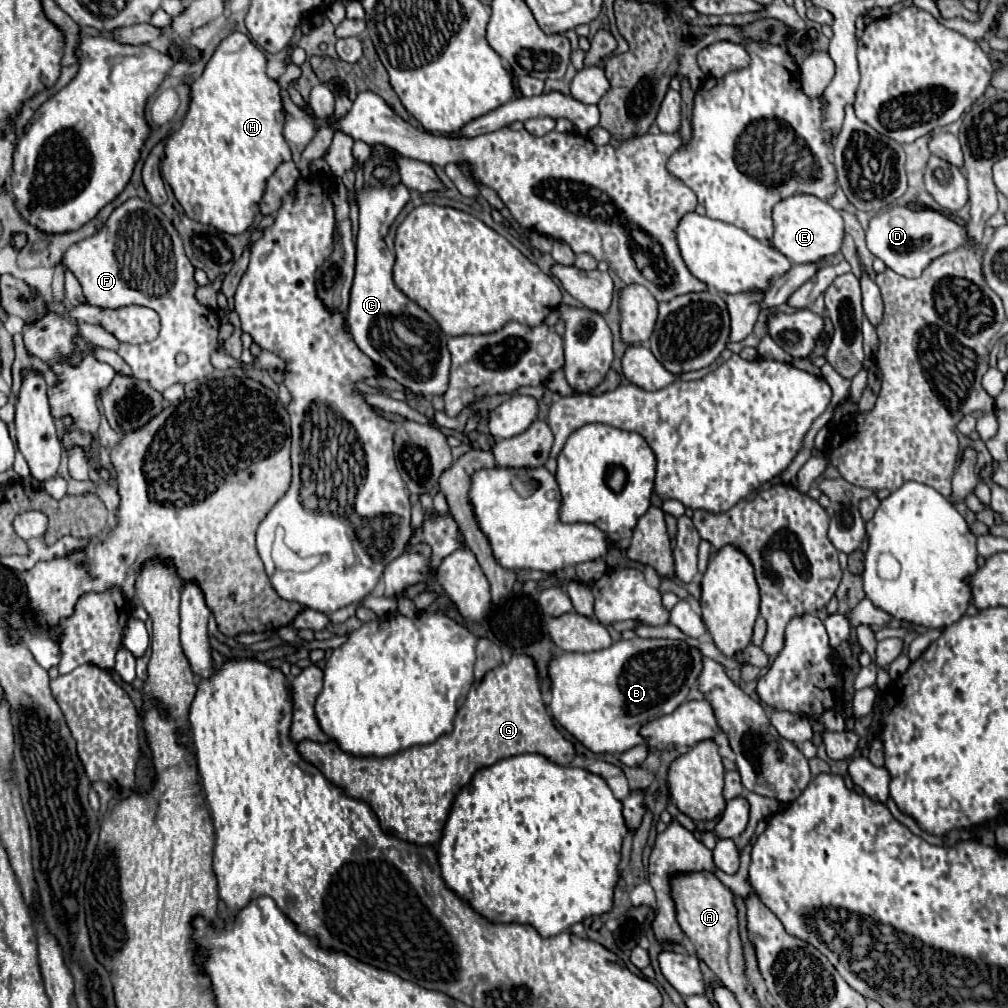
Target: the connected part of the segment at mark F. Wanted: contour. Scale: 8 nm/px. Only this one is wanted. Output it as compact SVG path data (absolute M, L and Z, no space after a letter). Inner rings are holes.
M129 198L119 208L113 210L105 226L95 236L73 244L61 258L61 264L65 266L65 270L73 272L79 284L83 286L87 304L97 306L101 310L119 310L119 308L135 304L135 306L147 306L159 314L161 330L153 342L119 344L117 348L117 354L131 366L135 378L145 380L149 382L151 388L155 388L157 392L163 392L173 384L187 384L191 380L205 378L207 374L213 372L209 358L217 350L217 344L219 344L217 334L219 334L221 318L215 310L209 310L207 306L199 304L199 300L195 298L195 292L199 288L195 280L195 266L185 256L183 240L179 232L173 228L169 218L157 206L153 206L151 202L139 200L139 198ZM179 352L185 352L189 356L185 366L175 364L175 356Z

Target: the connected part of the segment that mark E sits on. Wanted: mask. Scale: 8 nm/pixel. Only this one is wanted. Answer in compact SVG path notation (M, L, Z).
M791 196L791 198L781 200L773 208L773 224L775 224L775 236L773 236L771 244L795 264L815 264L815 262L823 262L823 260L833 258L841 250L843 236L845 236L841 214L829 202L817 200L815 196Z

